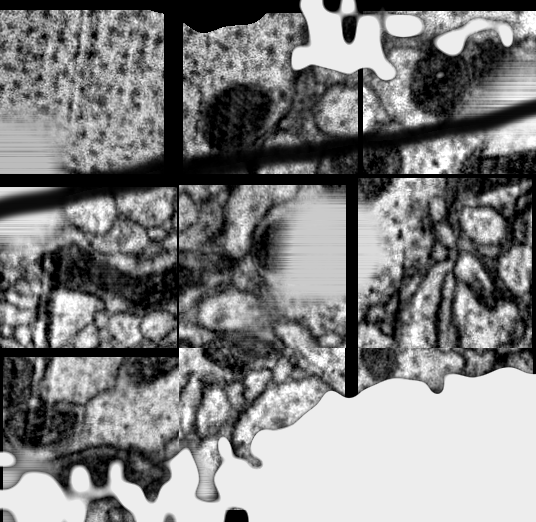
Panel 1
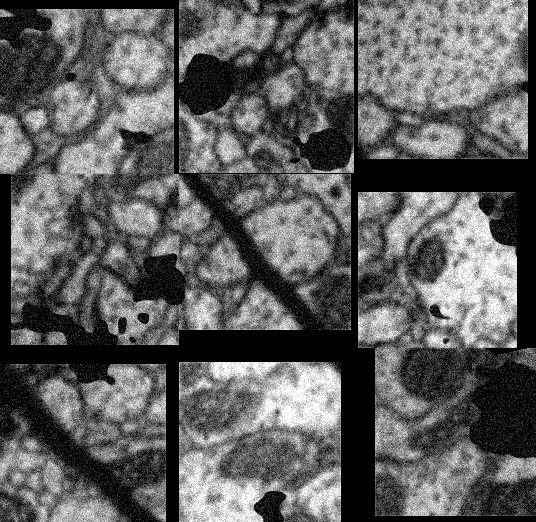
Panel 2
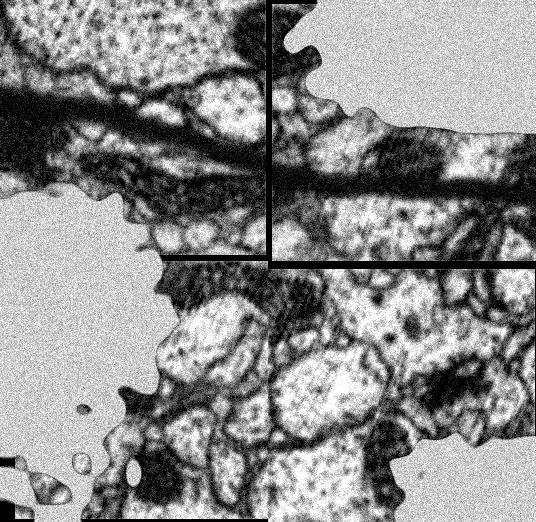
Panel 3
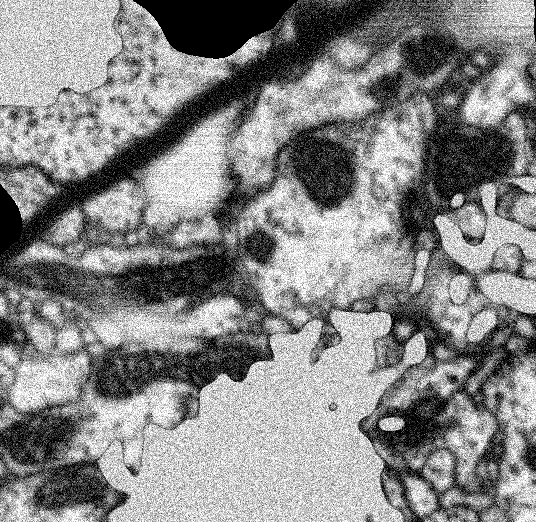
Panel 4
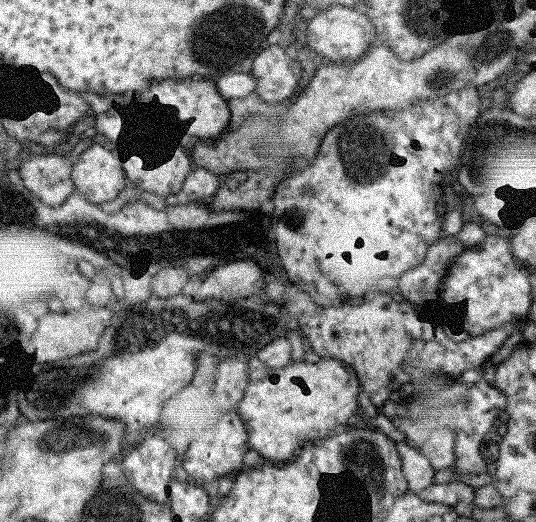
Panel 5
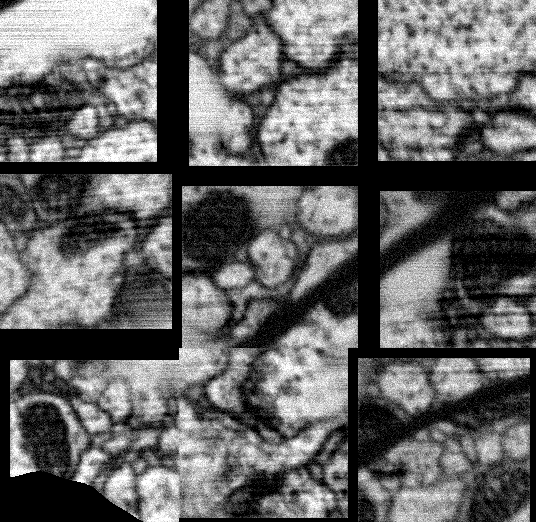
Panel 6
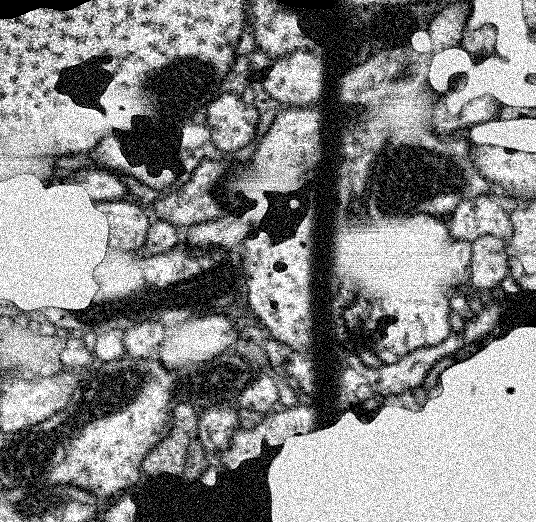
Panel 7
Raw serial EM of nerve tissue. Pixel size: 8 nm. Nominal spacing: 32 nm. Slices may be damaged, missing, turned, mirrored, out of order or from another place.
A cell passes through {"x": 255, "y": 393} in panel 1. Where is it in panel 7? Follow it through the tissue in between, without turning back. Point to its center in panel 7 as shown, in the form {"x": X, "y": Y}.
{"x": 262, "y": 396}

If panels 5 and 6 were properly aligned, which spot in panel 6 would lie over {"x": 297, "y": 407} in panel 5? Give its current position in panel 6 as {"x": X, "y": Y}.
{"x": 330, "y": 12}

